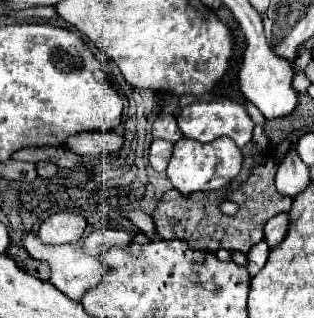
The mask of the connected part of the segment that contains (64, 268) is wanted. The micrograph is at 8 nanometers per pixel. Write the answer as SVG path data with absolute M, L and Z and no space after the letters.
M24 232L22 236L22 242L24 242L24 248L28 250L28 254L36 260L46 260L52 268L52 276L50 276L50 282L62 292L66 294L68 298L80 302L80 298L84 296L84 292L92 286L96 286L100 282L100 278L104 276L106 272L106 266L100 262L98 256L90 256L90 254L84 254L82 248L78 244L60 244L60 246L44 246L44 242L40 242L38 234L34 232Z

